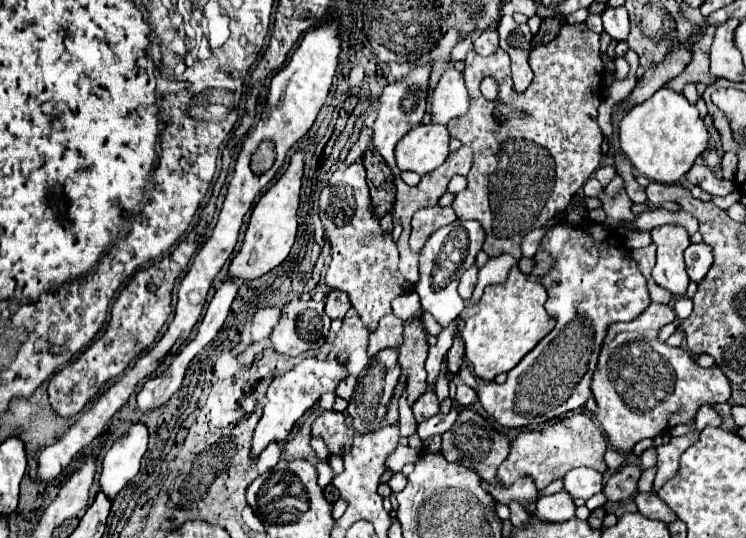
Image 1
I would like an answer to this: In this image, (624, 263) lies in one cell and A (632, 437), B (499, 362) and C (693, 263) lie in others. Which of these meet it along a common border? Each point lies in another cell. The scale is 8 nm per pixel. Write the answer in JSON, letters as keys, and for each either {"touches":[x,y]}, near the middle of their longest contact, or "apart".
{"A":{"touches":[602,342]},"B":{"touches":[547,333]},"C":"apart"}

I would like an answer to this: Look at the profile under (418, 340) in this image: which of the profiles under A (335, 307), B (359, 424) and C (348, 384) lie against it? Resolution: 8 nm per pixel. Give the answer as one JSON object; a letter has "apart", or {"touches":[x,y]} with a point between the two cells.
{"A":"apart","B":{"touches":[398,363]},"C":"apart"}

